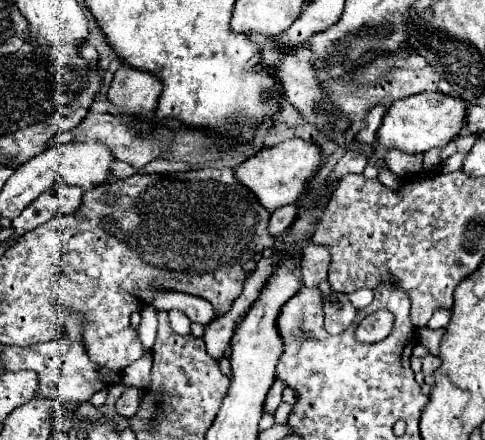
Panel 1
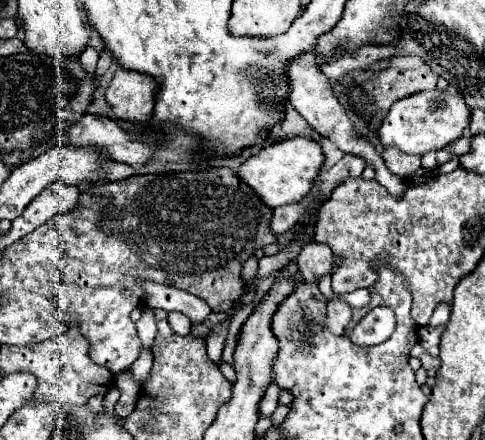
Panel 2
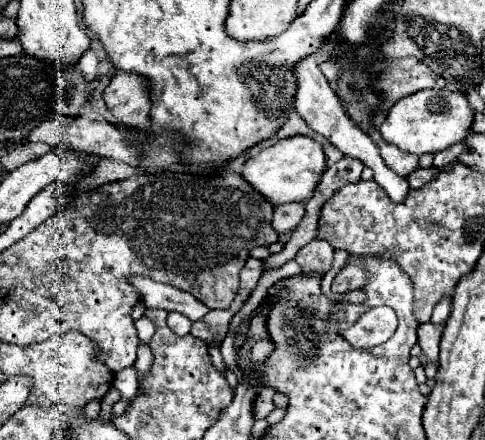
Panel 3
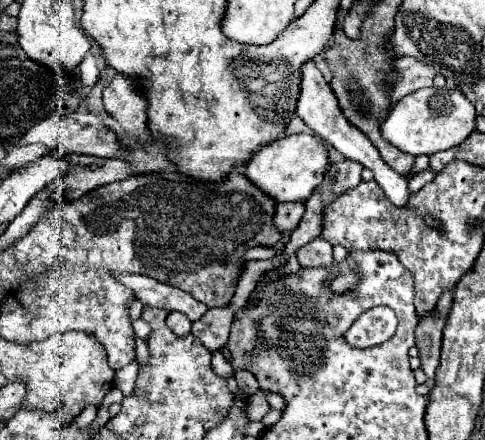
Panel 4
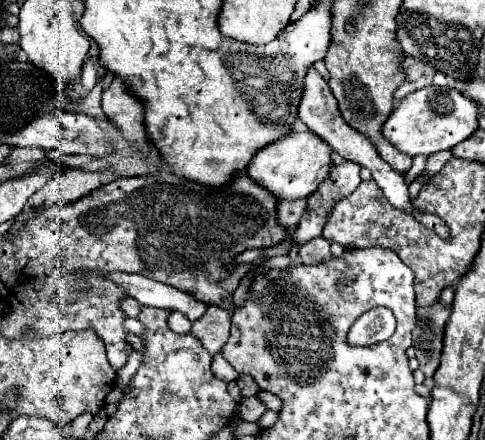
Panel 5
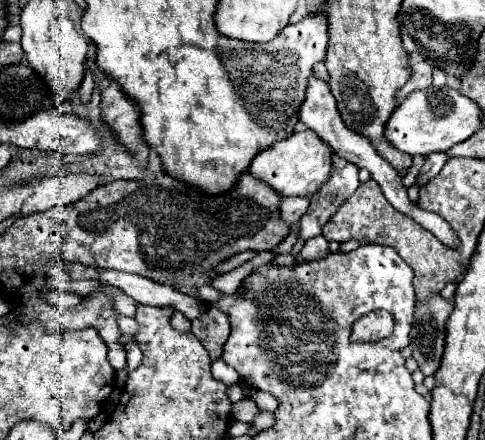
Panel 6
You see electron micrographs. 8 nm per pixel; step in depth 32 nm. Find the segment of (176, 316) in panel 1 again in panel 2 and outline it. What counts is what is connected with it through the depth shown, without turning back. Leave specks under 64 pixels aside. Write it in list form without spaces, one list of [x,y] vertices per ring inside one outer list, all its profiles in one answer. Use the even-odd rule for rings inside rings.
[[[170,312],[168,314],[168,324],[176,334],[190,334],[190,326],[192,322],[188,320],[188,316],[180,314],[180,312]]]

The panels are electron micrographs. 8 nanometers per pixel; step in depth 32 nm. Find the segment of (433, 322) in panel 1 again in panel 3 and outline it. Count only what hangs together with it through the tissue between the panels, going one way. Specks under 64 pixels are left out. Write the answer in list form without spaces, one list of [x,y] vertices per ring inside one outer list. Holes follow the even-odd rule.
[[[444,296],[440,300],[440,304],[436,304],[436,308],[434,308],[432,322],[446,322],[448,320],[448,314],[450,314],[450,306],[452,306],[452,298],[450,296]]]

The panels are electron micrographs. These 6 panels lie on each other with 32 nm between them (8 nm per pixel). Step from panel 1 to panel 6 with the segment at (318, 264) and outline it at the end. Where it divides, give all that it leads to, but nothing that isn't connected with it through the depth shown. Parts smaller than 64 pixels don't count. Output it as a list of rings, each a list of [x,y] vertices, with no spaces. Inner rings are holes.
[[[314,236],[314,238],[304,242],[304,248],[300,254],[304,260],[324,258],[324,256],[328,256],[328,240],[324,236]]]

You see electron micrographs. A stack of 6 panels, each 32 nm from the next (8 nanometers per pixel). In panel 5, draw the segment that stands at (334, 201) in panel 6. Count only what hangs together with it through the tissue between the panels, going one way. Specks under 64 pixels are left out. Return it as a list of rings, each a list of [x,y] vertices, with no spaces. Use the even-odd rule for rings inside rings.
[[[346,162],[330,170],[330,178],[308,198],[308,208],[300,218],[298,230],[294,232],[294,244],[306,244],[308,240],[322,234],[322,228],[334,208],[334,204],[354,192],[360,184],[360,166]]]

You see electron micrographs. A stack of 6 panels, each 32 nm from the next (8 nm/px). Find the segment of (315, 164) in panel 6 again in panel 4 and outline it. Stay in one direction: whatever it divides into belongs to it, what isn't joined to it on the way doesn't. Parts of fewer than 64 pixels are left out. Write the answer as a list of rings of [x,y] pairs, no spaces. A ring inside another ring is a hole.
[[[290,134],[258,150],[244,166],[244,174],[248,174],[248,178],[276,202],[300,202],[308,200],[308,196],[312,196],[316,186],[324,180],[328,164],[328,144],[324,144],[324,140],[314,134]]]

